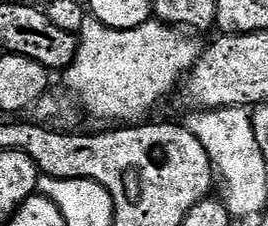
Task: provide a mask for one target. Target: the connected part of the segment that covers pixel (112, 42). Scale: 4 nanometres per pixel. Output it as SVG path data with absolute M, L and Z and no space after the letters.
M88 18L82 24L82 31L77 33L78 49L75 52L75 58L71 62L69 68L64 72L64 77L66 77L66 84L71 88L72 91L78 95L78 100L95 116L98 120L118 120L114 122L134 122L139 118L137 116L142 116L145 112L150 112L170 91L177 89L179 87L180 81L185 77L186 73L193 68L194 64L200 55L200 44L197 44L194 40L189 40L189 35L183 34L179 29L169 25L159 22L157 19L151 18L146 21L146 23L141 24L138 28L133 28L132 30L116 30L115 28L109 28L104 26L93 18Z

